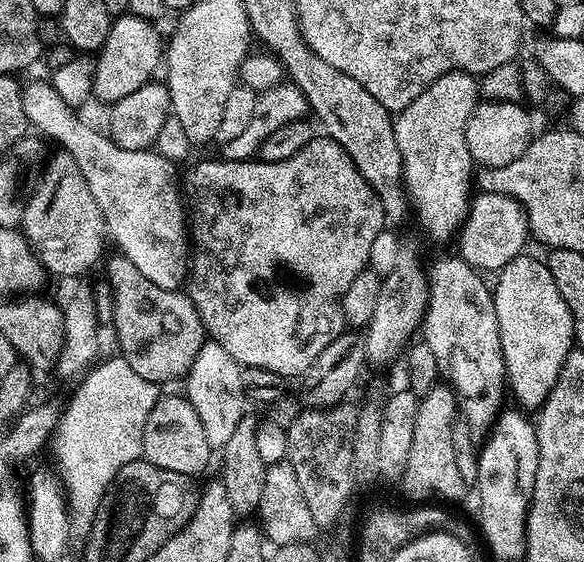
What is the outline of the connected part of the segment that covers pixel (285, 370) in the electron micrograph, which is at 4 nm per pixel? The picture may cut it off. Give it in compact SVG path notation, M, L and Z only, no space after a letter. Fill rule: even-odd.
M319 134L305 146L301 146L301 150L293 154L293 158L285 158L285 162L265 162L258 158L203 160L200 164L193 165L184 176L182 173L181 196L189 217L189 295L199 311L199 321L202 322L206 335L216 340L243 368L273 370L273 374L284 378L298 377L317 358L317 354L321 354L321 350L325 350L325 346L329 346L329 342L333 342L344 331L339 303L345 290L349 290L349 282L353 282L353 278L357 278L357 274L367 268L373 238L377 238L377 234L385 228L377 194L369 186L369 182L365 182L357 166L353 166L349 154L345 154L342 146L330 136Z

